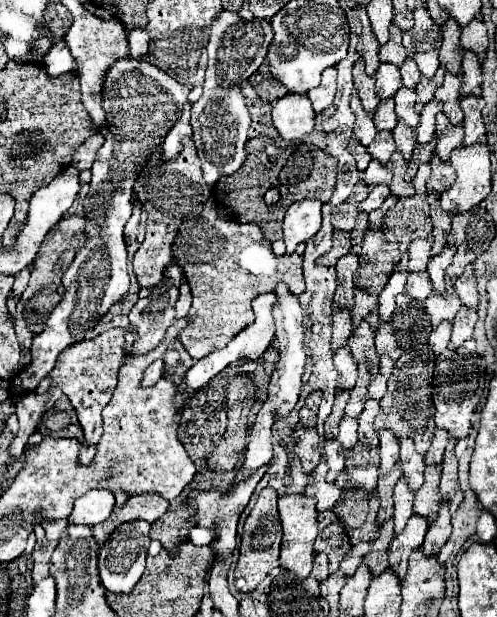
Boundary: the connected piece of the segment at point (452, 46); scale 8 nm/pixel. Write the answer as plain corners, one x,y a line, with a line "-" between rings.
448,19
442,27
442,49
440,49
440,65
458,75
462,63
462,47
460,47
460,27
454,19

